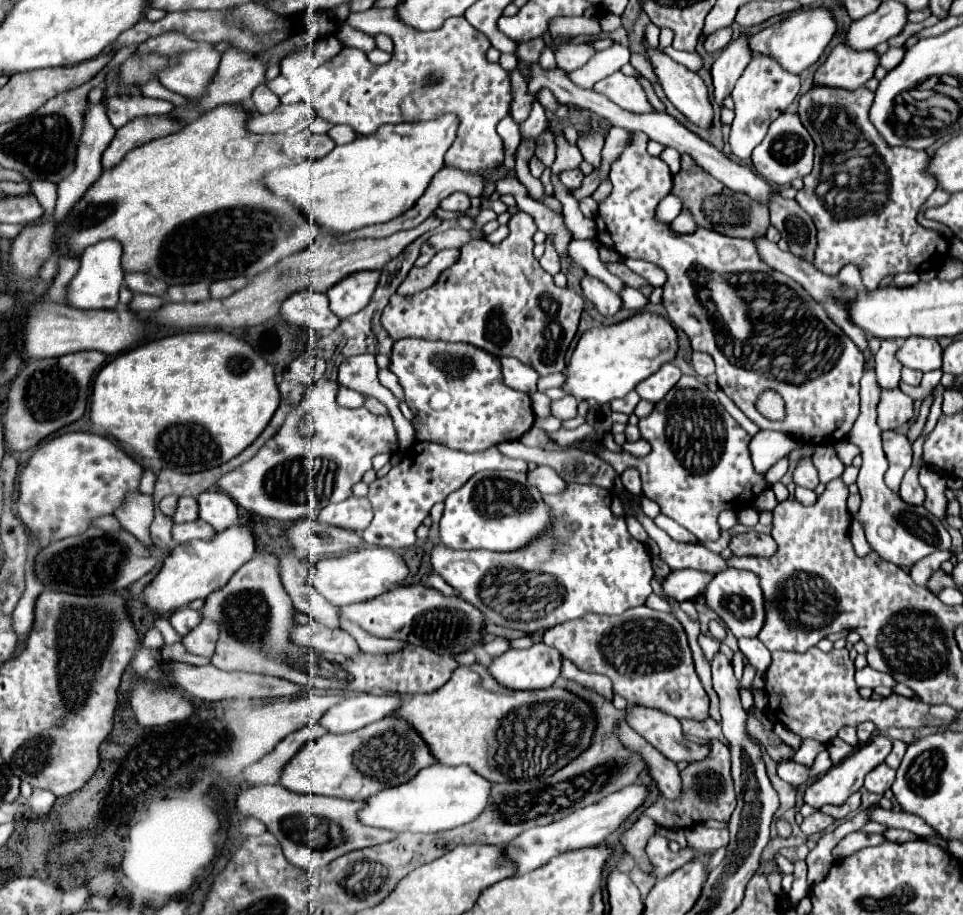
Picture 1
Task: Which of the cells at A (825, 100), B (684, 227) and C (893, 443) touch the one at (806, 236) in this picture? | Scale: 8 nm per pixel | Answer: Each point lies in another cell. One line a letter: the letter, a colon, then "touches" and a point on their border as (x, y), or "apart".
A: touches (813, 223)
B: apart
C: apart

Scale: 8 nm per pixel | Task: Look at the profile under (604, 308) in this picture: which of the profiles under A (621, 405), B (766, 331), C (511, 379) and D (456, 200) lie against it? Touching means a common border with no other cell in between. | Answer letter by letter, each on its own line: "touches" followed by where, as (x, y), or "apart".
A: apart
B: apart
C: apart
D: apart

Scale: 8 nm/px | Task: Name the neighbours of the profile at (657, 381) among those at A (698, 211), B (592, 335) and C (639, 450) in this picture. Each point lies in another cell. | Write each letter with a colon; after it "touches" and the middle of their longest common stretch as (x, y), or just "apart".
A: apart
B: touches (652, 373)
C: apart

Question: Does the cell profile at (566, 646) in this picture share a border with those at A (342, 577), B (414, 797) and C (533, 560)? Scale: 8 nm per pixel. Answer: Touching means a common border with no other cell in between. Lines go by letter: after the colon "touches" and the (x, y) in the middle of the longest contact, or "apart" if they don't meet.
A: apart
B: apart
C: touches (594, 613)

